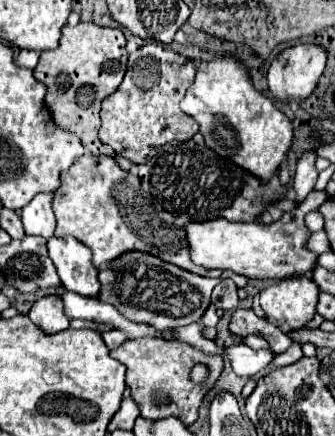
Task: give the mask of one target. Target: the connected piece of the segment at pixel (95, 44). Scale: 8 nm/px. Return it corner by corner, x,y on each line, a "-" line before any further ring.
76,24
76,26
64,26
62,28
62,38
60,38
60,46
56,50
50,52
42,52
40,54
40,62
34,68
34,78
40,80
48,92
46,92
46,106
54,118
54,122
68,130
74,132
82,144
92,150
92,154
100,152
100,138
98,138
98,130
100,130
100,102
118,90
124,72
126,72
126,60
128,60
128,52
126,52
126,38
124,32
120,28
100,28
96,24

